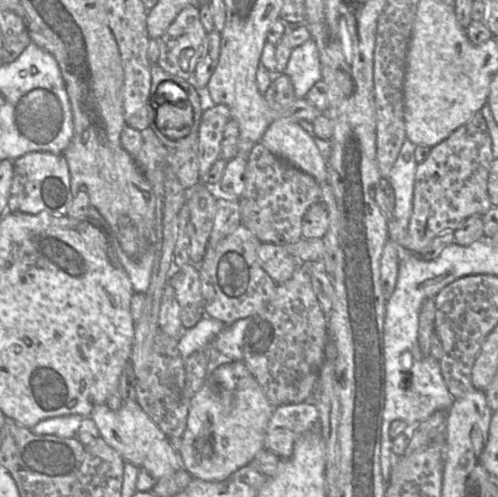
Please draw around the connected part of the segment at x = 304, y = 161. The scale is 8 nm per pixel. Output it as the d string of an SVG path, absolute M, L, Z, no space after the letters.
M275 120L266 129L260 143L274 155L311 175L319 184L328 182L326 160L298 121Z

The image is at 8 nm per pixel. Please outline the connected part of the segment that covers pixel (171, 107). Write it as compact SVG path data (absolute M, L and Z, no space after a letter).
M189 98L176 102L167 100L157 108L155 124L170 140L178 140L189 135L193 122L193 107Z

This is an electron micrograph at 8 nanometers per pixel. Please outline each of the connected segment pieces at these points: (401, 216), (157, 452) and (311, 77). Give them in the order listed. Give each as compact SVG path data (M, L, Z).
M405 140L387 179L395 193L394 219L404 228L407 228L413 210L414 181L418 165L415 160L416 146L410 140Z
M135 400L123 401L118 410L111 410L105 403L98 405L92 410L90 417L94 420L100 436L122 456L124 461L146 471L155 481L173 474L182 467L179 454L169 438Z
M313 38L292 49L284 74L290 77L296 98L305 98L311 87L322 79L319 51Z

